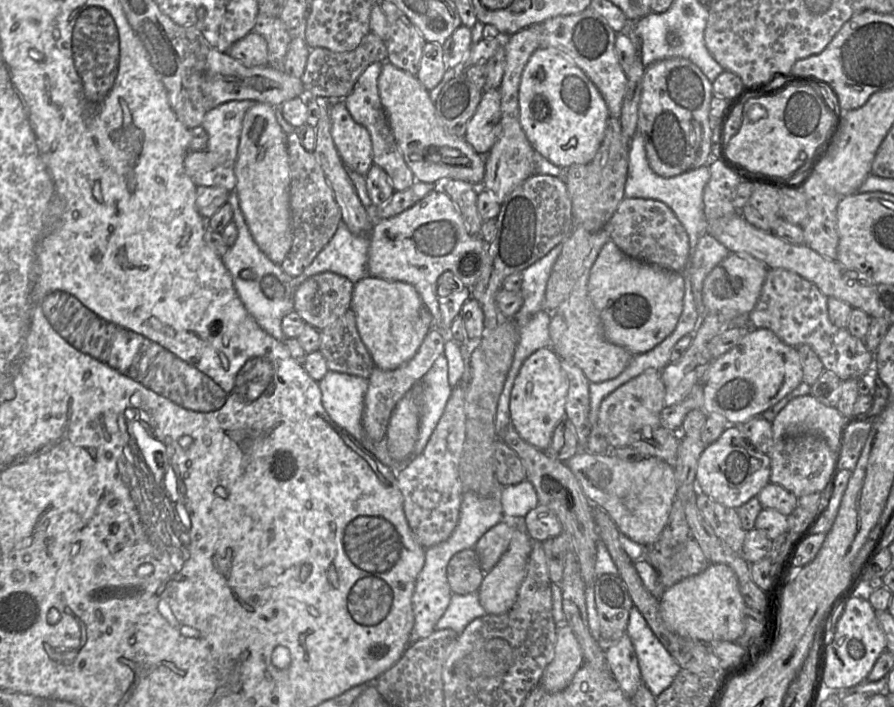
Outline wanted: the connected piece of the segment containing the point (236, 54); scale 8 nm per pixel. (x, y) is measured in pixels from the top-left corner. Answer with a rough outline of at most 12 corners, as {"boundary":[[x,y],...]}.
{"boundary":[[255,31],[227,53],[246,67],[268,65],[267,42]]}

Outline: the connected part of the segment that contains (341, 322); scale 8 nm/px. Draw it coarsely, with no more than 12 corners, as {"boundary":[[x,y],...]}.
{"boundary":[[351,308],[320,330],[328,370],[368,379],[376,367]]}

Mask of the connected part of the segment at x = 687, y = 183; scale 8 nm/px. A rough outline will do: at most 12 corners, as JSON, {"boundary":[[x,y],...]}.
{"boundary":[[639,131],[629,143],[626,198],[666,204],[689,238],[707,233],[707,165],[663,178]]}

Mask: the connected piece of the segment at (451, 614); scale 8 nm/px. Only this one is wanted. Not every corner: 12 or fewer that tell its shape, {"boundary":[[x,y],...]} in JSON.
{"boundary":[[477,592],[453,593],[435,629],[459,635],[486,614]]}

